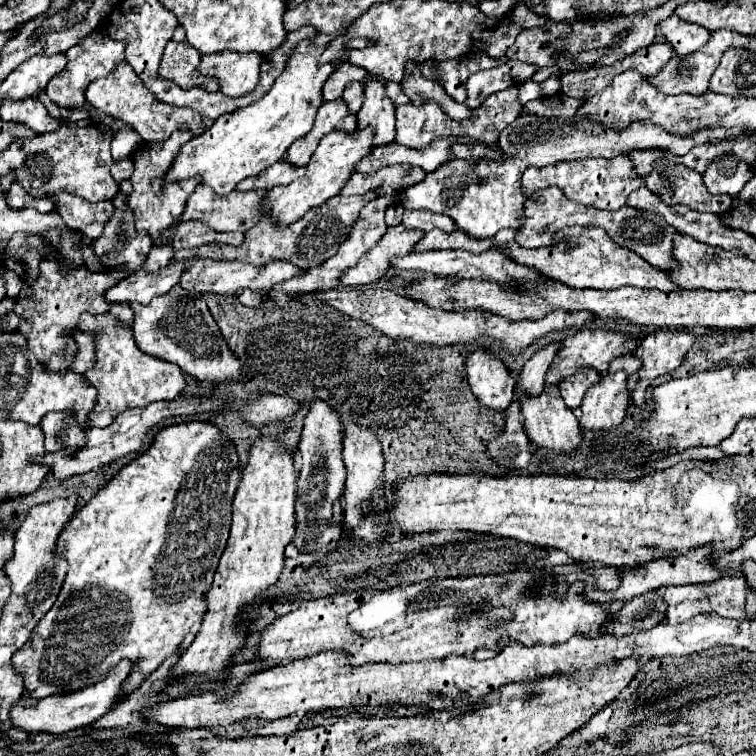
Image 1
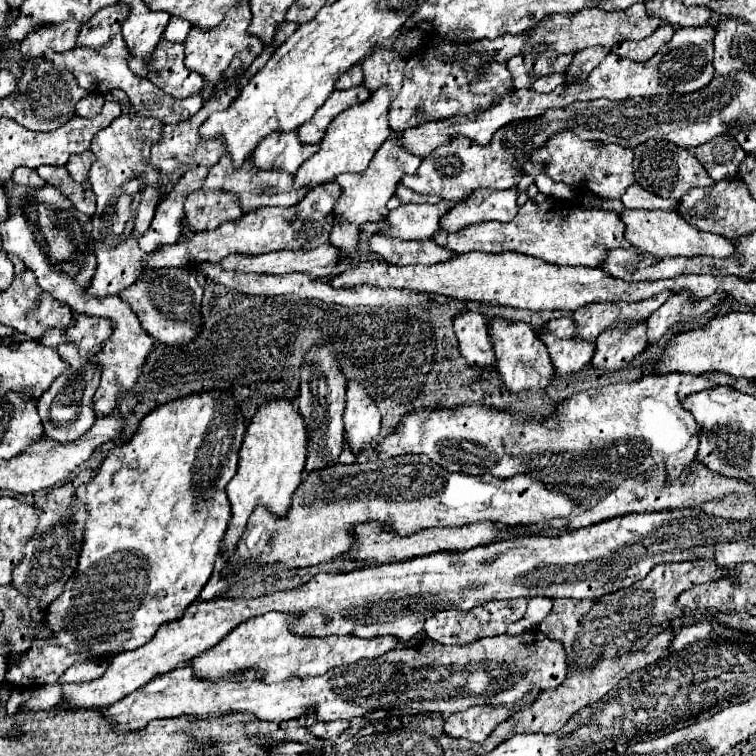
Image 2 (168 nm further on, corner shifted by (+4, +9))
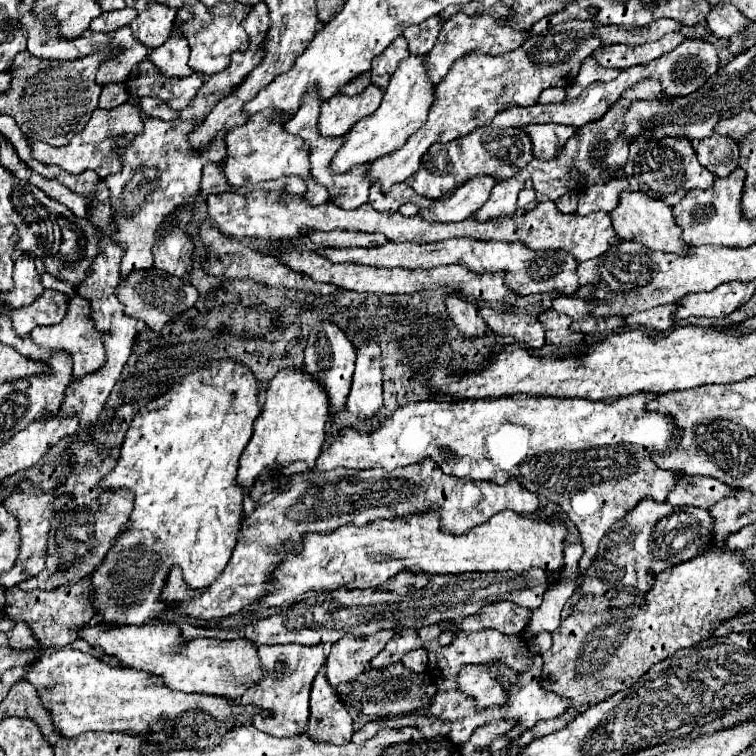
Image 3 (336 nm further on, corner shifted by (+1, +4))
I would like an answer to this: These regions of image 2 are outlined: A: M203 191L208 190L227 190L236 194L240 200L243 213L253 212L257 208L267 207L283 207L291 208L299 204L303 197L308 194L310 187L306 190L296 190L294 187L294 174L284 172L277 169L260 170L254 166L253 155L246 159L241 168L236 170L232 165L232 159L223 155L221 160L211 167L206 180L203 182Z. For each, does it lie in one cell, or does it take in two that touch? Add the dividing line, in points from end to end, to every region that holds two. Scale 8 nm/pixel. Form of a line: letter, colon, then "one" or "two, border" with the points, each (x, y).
A: one

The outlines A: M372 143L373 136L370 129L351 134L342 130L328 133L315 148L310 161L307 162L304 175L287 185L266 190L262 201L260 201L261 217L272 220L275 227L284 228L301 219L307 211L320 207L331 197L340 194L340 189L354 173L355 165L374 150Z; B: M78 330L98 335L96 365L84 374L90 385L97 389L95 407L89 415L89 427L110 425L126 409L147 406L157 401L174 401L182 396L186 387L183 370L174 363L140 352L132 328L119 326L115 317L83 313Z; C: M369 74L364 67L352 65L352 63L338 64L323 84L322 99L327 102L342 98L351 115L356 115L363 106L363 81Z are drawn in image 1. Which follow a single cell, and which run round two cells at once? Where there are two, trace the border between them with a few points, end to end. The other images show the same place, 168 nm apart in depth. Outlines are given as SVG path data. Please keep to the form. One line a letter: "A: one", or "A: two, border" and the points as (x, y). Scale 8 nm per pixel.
A: one
B: one
C: two, border (362, 84), (357, 80), (351, 81), (342, 90), (342, 97)

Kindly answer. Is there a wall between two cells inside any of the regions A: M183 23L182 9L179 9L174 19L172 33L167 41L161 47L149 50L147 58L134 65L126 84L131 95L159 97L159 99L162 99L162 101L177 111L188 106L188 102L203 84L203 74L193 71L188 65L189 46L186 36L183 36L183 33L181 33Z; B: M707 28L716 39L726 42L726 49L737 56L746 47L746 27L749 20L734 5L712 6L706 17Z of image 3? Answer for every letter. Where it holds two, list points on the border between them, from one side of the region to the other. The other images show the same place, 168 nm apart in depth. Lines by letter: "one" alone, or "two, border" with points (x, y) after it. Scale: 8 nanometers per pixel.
A: two, border (147, 57), (163, 74), (168, 76), (180, 77), (195, 72)
B: one

